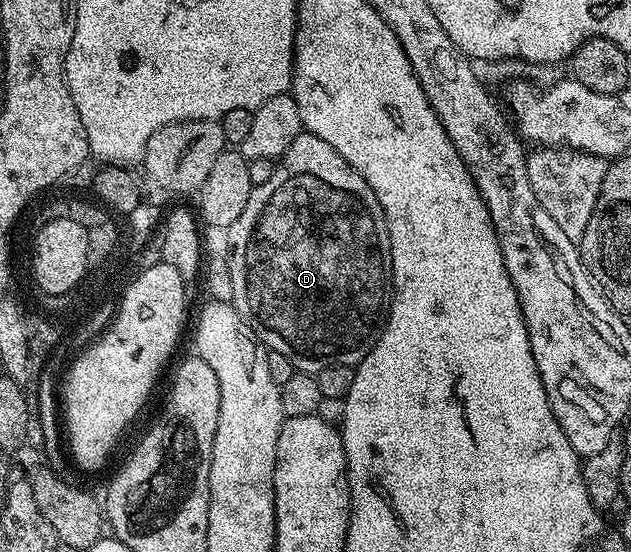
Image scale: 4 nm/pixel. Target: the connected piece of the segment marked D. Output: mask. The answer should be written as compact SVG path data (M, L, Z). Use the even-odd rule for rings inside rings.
M302 132L289 143L289 151L285 151L282 157L278 158L273 176L260 185L252 188L249 195L249 203L245 203L245 211L237 215L237 223L233 223L228 229L230 245L228 271L232 277L232 299L230 304L235 306L235 310L249 323L249 327L255 332L256 337L263 342L267 349L281 351L289 363L295 365L296 370L301 373L310 373L312 375L319 373L325 367L330 365L350 365L352 367L359 364L365 355L375 345L375 339L383 333L387 325L387 312L391 309L391 240L389 231L385 223L385 215L381 203L373 195L369 183L361 179L325 139L317 139L317 135L309 132Z

